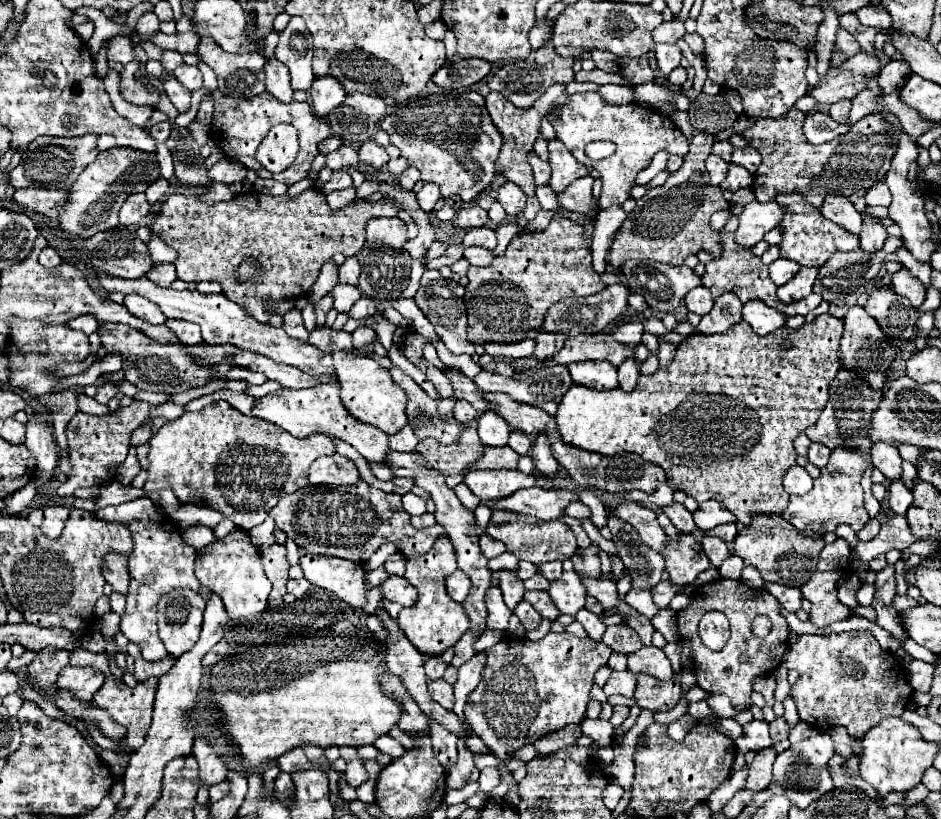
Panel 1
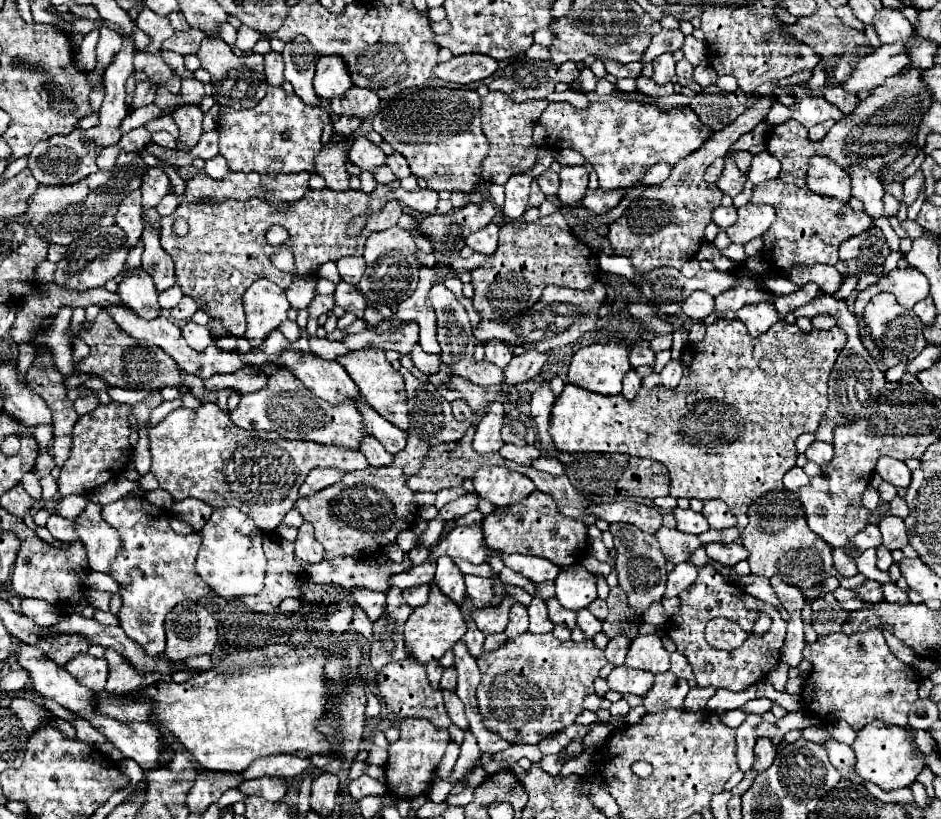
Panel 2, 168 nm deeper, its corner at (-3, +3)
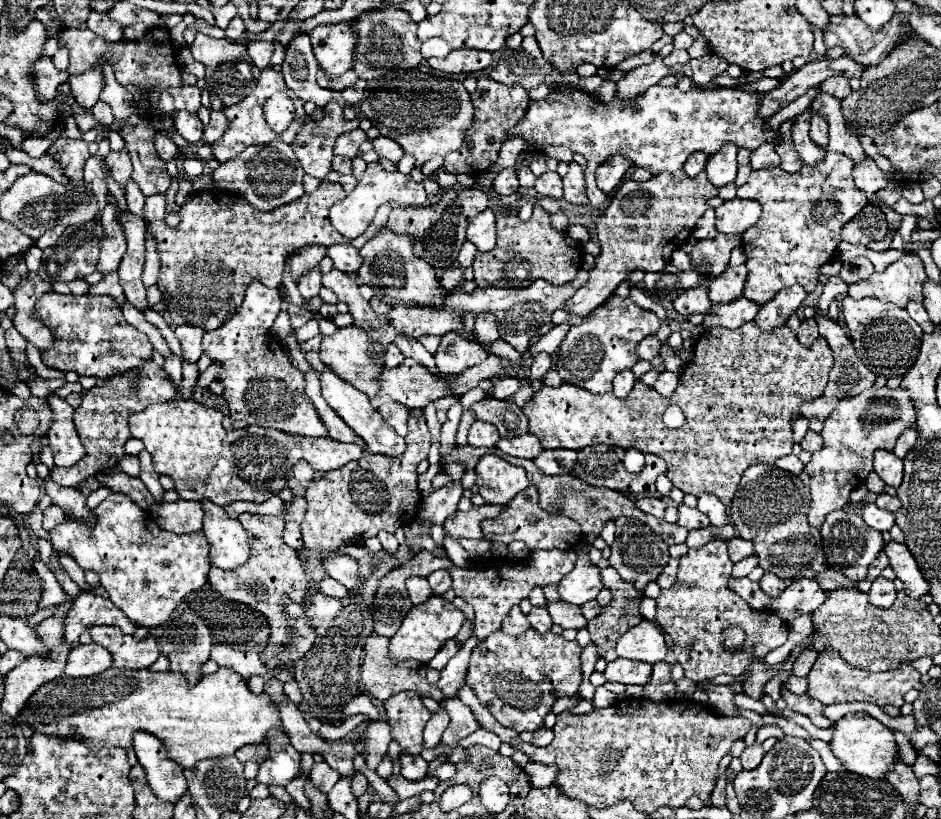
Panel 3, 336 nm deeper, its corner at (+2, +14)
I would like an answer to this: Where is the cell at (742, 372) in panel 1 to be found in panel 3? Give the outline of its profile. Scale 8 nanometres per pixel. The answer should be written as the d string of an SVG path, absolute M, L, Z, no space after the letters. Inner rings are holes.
M750 321L748 325L742 325L740 329L722 329L722 327L720 327L720 329L708 329L708 331L704 331L704 333L696 339L694 355L696 355L696 357L692 359L692 363L684 367L684 371L682 371L682 375L680 375L680 385L678 385L678 389L676 389L676 393L672 395L670 401L662 399L660 393L656 393L654 389L650 389L650 387L644 385L642 381L638 381L638 383L634 385L632 393L628 393L626 399L618 399L618 397L612 395L612 393L594 395L594 393L588 393L588 391L582 391L582 389L576 389L574 385L568 385L568 383L562 383L558 389L544 385L544 387L542 387L540 391L536 391L534 397L522 407L522 411L524 411L524 415L528 417L528 423L530 423L528 431L540 439L540 443L542 443L544 449L574 449L574 451L580 451L580 449L584 449L584 447L594 447L594 445L600 445L600 443L616 445L616 447L620 447L620 449L628 449L628 445L636 445L642 453L660 455L660 457L668 463L668 473L666 473L666 477L668 477L668 479L672 481L672 485L678 487L680 491L692 493L692 495L696 495L696 497L700 497L702 493L712 493L712 495L716 495L724 505L730 505L730 501L732 501L732 497L734 497L734 493L736 493L736 489L738 489L738 481L740 481L742 473L744 473L750 465L756 465L756 463L772 465L772 463L776 463L778 457L792 453L794 441L792 441L790 421L800 415L800 411L798 411L800 401L814 401L818 395L822 395L822 391L826 389L826 383L828 383L828 373L830 373L830 369L832 369L832 365L834 365L834 357L832 357L832 351L828 349L828 345L826 345L826 341L824 341L822 337L818 337L818 341L816 341L810 349L806 349L806 347L802 347L802 345L798 343L796 335L794 335L786 325L780 327L780 329L772 329L772 331L768 331L768 333L760 333L760 329L756 329L754 321ZM668 405L678 405L678 407L684 411L686 423L684 423L680 429L668 429L668 427L662 423L662 415L664 415L664 409L666 409Z

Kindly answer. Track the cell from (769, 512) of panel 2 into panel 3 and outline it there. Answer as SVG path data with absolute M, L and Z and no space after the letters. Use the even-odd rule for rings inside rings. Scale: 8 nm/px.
M758 463L744 471L730 503L730 519L738 537L756 545L758 565L780 579L788 579L802 577L806 571L820 573L828 567L820 545L820 531L812 529L808 523L808 509L810 489L796 475L782 471L776 465Z

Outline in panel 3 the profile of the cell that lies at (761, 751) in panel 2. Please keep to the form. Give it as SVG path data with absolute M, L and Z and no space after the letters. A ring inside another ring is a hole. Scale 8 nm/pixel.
M754 743L754 745L746 747L746 749L742 751L742 755L740 755L742 769L744 769L744 771L752 771L752 769L756 769L756 767L760 765L762 757L764 757L764 751L762 751L762 747L760 747L760 745L756 745L756 743Z

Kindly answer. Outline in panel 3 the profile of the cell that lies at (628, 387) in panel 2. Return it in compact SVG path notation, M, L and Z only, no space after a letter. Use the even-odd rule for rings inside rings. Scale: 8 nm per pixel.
M626 369L624 373L618 373L618 375L616 375L616 381L614 381L614 389L612 389L612 393L614 393L616 397L626 397L626 395L630 393L630 389L634 387L634 383L636 383L636 379L634 379L632 371Z

